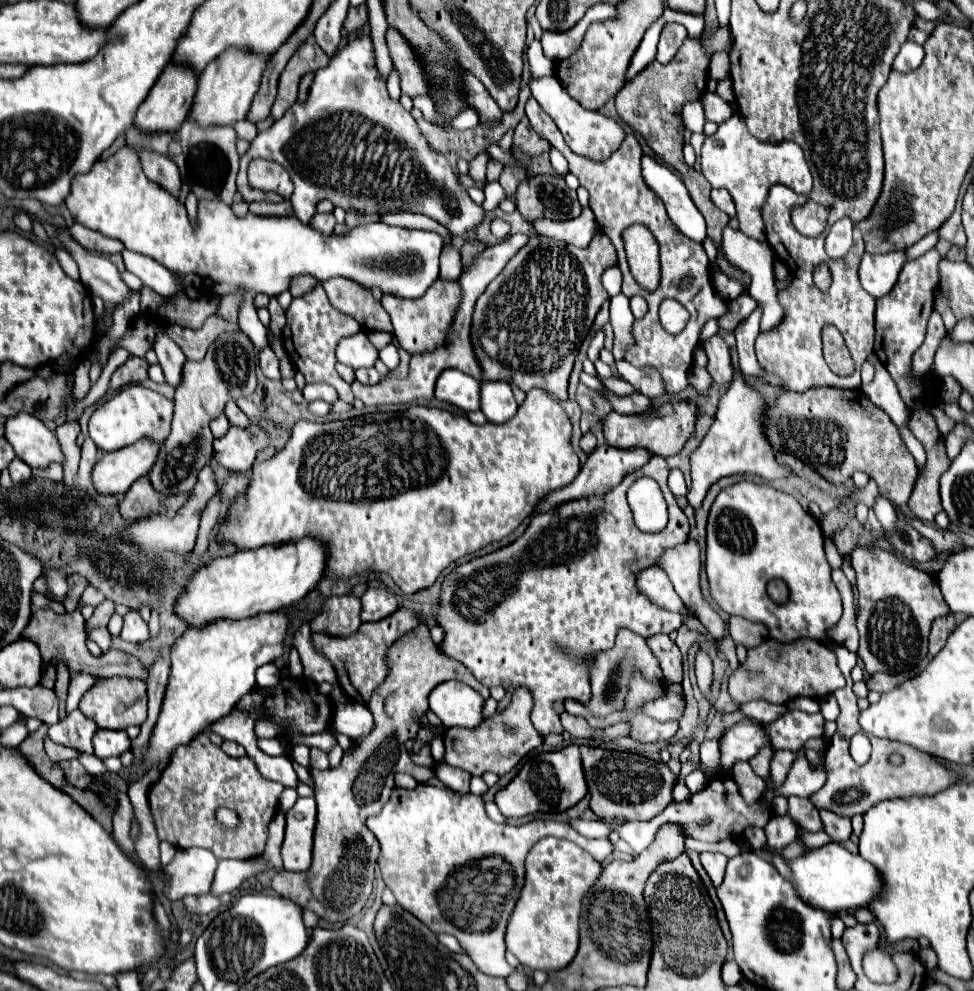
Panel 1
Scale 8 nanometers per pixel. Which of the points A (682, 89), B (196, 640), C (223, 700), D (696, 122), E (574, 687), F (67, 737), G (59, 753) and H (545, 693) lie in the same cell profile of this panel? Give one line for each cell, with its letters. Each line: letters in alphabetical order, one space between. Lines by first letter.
A
B C
D
E H
F
G

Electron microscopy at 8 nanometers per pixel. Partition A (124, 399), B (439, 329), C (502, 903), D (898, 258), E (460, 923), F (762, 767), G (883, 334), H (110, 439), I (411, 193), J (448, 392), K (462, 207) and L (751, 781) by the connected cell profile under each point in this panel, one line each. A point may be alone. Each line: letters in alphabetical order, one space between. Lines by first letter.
A H
B
C E
D
F
G
I K
J
L

